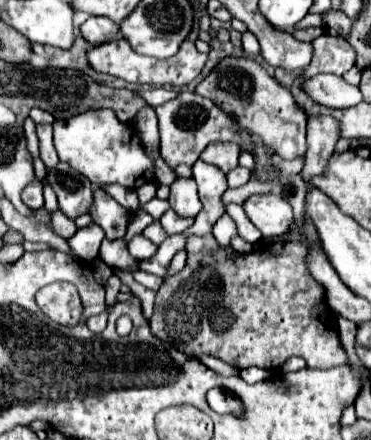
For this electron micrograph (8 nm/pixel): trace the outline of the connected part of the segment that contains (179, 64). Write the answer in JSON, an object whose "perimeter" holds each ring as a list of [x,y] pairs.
{"perimeter":[[[122,38],[122,40],[112,40],[112,42],[106,42],[106,44],[100,44],[100,46],[94,46],[88,50],[88,62],[94,70],[98,72],[106,72],[110,76],[116,76],[116,78],[122,78],[126,82],[138,82],[138,84],[154,84],[154,86],[164,86],[164,84],[170,84],[170,86],[184,86],[184,84],[190,84],[204,68],[208,56],[206,54],[200,54],[194,46],[194,42],[186,40],[180,50],[176,52],[176,56],[172,58],[166,58],[166,60],[156,60],[156,58],[148,58],[148,56],[142,56],[142,54],[136,54],[130,44]]]}

